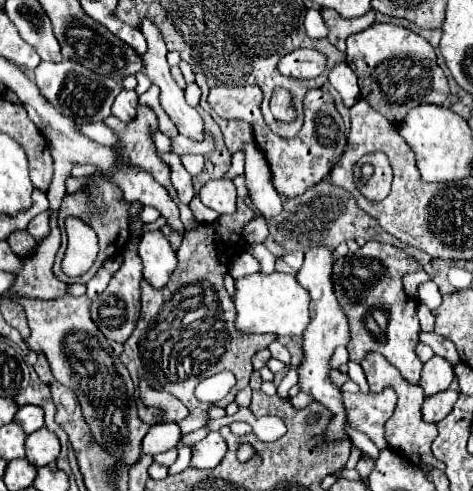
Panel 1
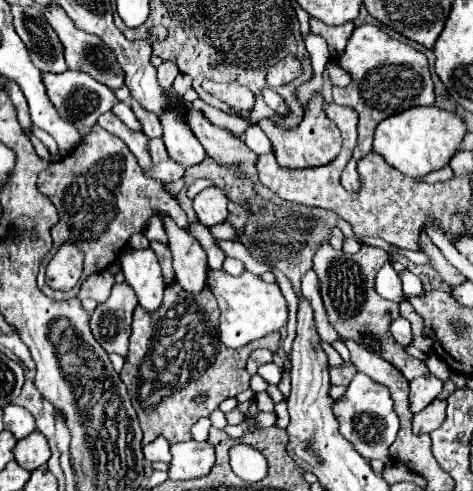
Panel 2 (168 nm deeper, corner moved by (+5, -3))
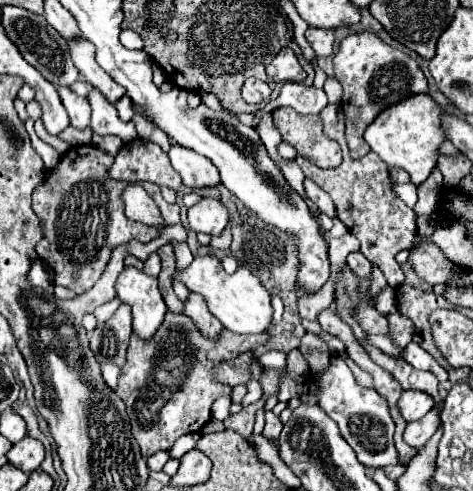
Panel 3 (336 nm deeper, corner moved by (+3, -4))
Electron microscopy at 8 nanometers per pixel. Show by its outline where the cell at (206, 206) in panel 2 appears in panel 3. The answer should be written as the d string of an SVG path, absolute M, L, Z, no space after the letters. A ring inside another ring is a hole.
M202 197L202 201L188 209L188 221L190 229L194 229L196 233L202 231L208 235L220 235L228 223L228 209L220 199Z

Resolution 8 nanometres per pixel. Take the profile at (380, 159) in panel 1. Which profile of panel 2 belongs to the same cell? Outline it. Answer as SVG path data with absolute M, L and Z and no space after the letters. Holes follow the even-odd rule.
M362 24L354 28L344 54L338 58L336 64L350 74L350 84L344 88L334 86L332 98L336 104L350 106L358 112L358 142L352 152L352 158L342 172L344 188L348 192L355 192L360 188L357 163L368 152L372 152L372 132L376 124L412 106L432 106L436 96L426 56L410 48L408 44L390 38L384 30L374 24Z

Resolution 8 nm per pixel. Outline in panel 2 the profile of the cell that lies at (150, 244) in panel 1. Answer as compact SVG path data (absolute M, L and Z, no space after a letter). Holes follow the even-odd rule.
M150 248L134 250L120 256L124 280L138 296L138 304L146 312L156 312L162 304L164 278L160 264Z

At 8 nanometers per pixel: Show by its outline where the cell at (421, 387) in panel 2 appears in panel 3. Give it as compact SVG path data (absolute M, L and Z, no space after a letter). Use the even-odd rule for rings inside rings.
M406 389L398 401L398 407L406 421L416 421L434 407L434 401L430 401L430 397L426 397L426 393L422 391Z

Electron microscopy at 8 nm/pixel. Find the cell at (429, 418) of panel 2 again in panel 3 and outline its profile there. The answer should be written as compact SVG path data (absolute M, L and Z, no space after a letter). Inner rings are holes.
M432 409L422 419L408 423L408 427L404 431L404 441L416 449L422 449L426 445L426 441L438 431L438 425L440 425L440 413L438 413L438 409Z

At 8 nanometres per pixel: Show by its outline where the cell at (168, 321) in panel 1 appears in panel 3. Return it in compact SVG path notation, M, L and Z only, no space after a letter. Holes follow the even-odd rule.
M168 311L158 333L150 341L130 337L128 361L118 377L116 393L124 399L126 411L132 423L132 435L138 441L142 455L148 457L158 449L170 449L178 437L200 431L210 421L212 403L226 395L232 395L232 387L214 379L214 369L222 363L230 363L244 351L252 351L258 345L270 341L268 333L262 335L234 335L222 329L218 341L202 337L202 331L184 313ZM164 371L162 381L156 381L156 373Z

